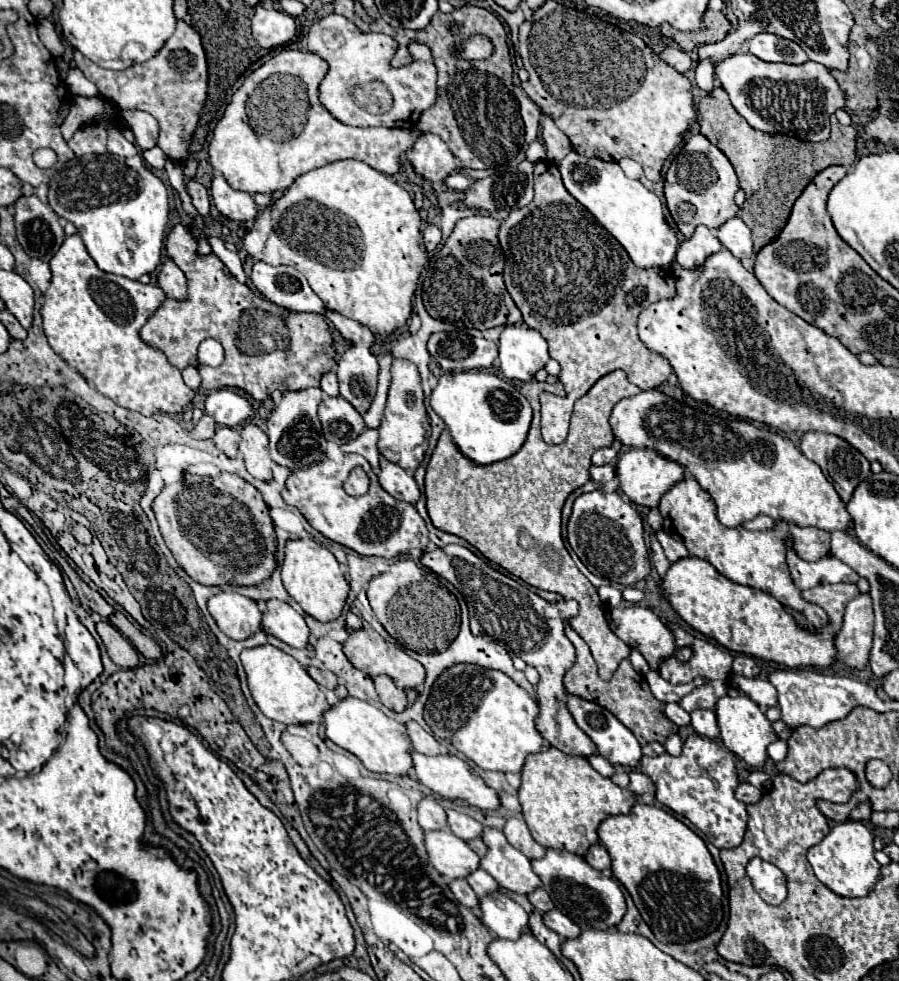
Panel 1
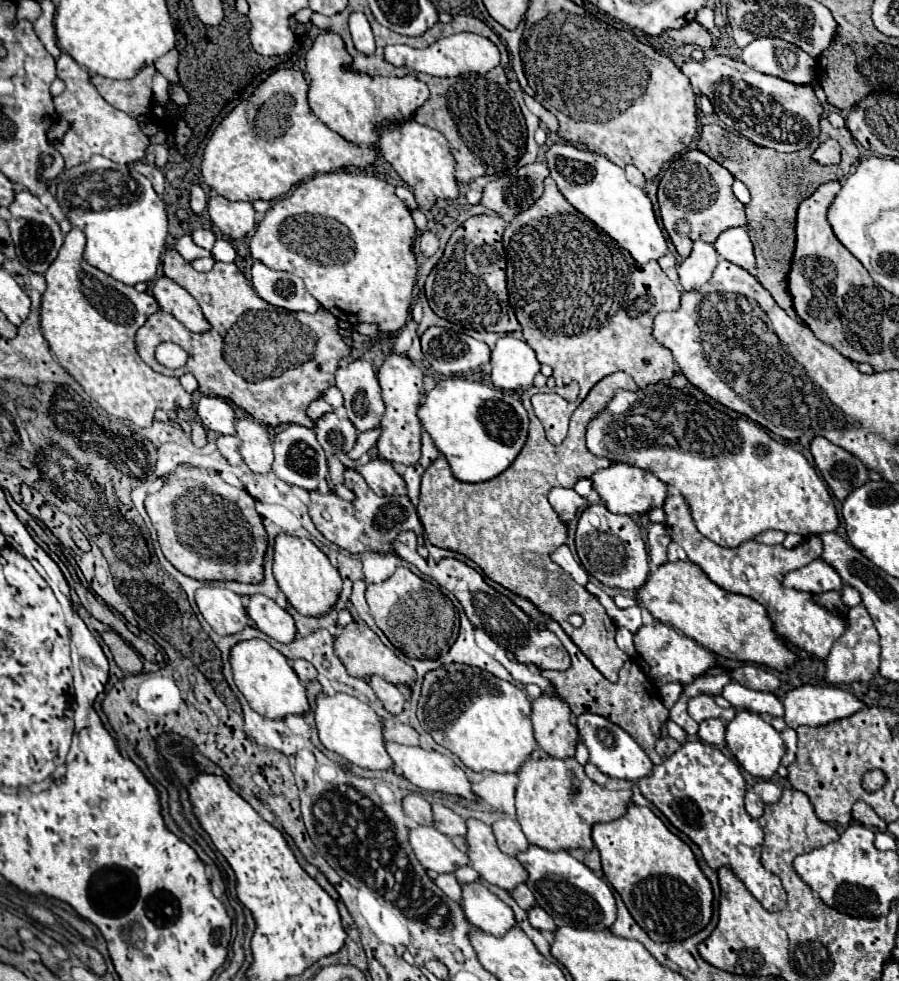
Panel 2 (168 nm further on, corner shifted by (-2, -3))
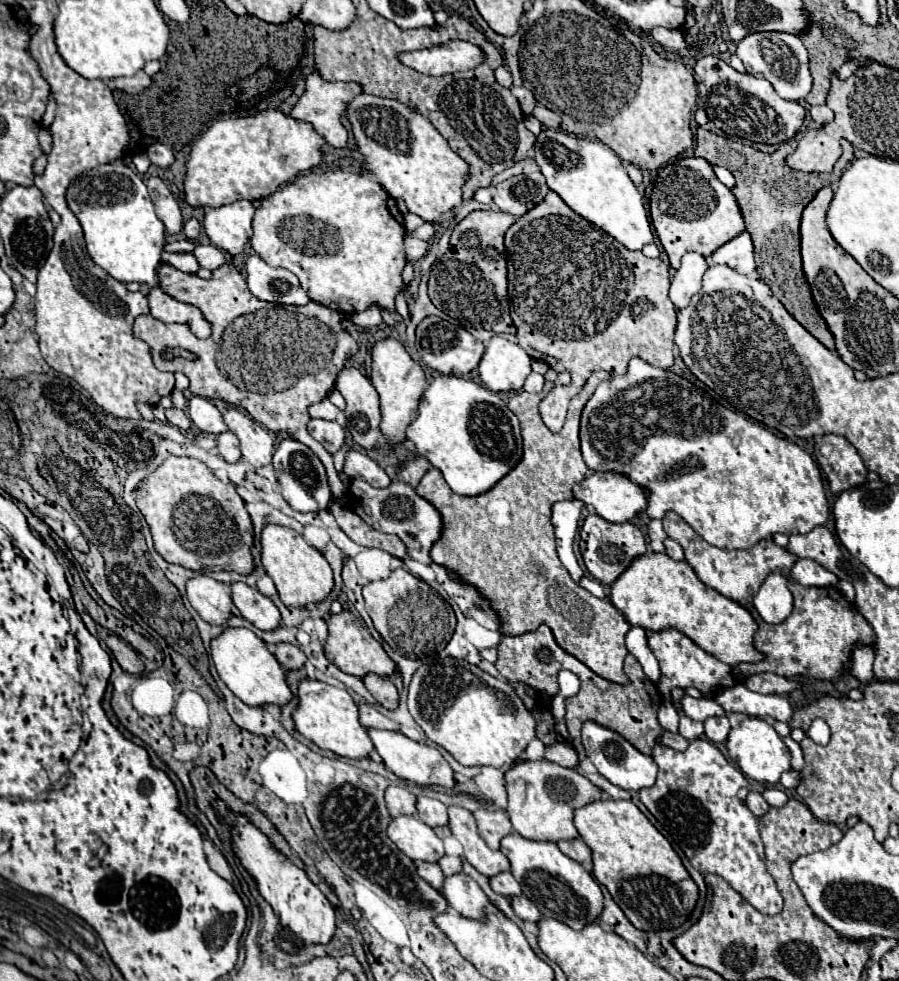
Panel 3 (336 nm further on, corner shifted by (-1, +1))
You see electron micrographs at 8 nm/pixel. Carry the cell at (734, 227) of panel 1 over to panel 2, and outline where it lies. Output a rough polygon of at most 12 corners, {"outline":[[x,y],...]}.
{"outline":[[744,227],[724,231],[714,249],[722,259],[756,271]]}

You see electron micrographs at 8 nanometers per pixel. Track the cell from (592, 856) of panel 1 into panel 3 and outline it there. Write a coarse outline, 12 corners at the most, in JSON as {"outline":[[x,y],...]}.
{"outline":[[583,839],[559,841],[567,857],[591,861],[591,849]]}

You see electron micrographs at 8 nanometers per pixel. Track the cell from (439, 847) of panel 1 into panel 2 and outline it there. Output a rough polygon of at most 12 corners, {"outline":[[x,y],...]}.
{"outline":[[436,827],[410,829],[424,869],[452,873],[468,857]]}

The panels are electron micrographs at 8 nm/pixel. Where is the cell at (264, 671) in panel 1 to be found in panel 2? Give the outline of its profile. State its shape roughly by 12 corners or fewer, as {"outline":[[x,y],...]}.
{"outline":[[262,639],[230,649],[234,685],[266,719],[310,709],[290,661]]}

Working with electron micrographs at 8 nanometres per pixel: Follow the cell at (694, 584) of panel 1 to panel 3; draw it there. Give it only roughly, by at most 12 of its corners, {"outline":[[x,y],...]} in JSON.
{"outline":[[637,557],[609,587],[631,625],[757,663],[753,615],[687,561]]}

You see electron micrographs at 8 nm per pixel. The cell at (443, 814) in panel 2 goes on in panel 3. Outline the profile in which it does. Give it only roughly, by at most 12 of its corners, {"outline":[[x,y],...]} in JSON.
{"outline":[[417,797],[419,819],[429,827],[447,825],[447,807]]}

